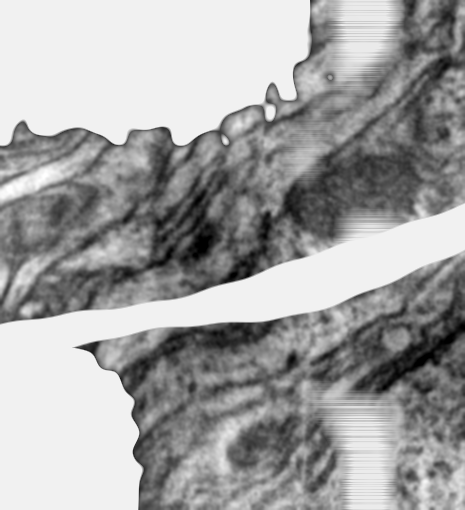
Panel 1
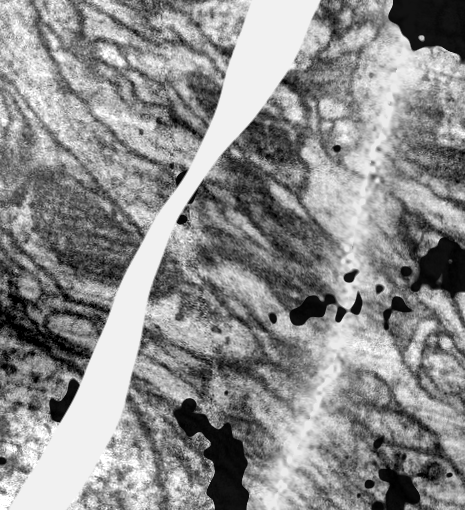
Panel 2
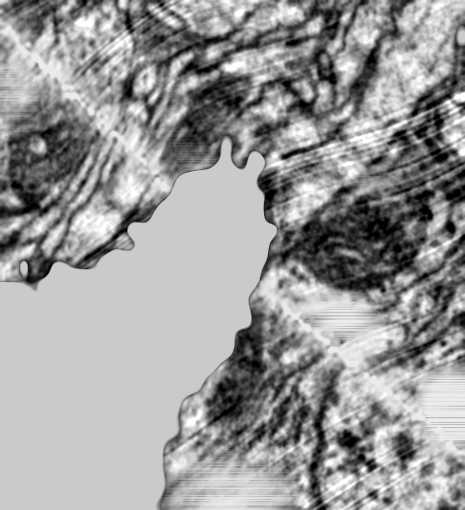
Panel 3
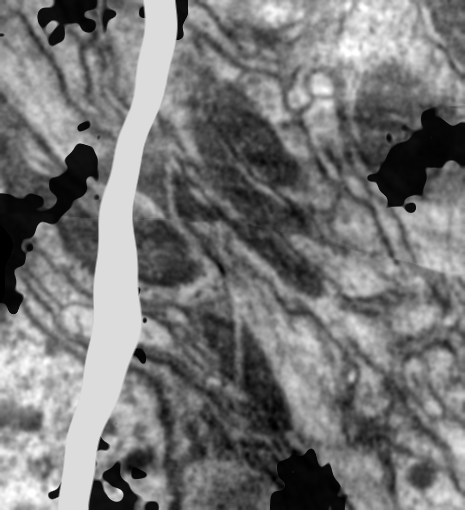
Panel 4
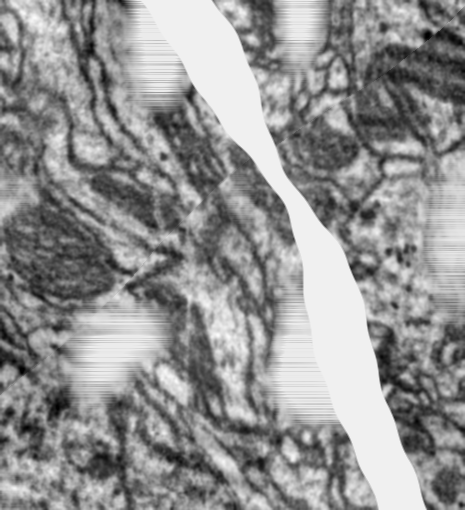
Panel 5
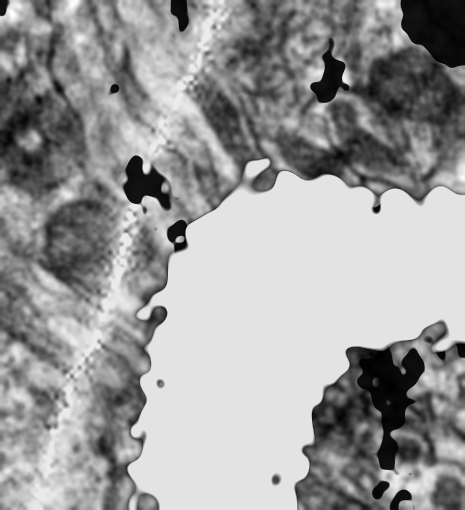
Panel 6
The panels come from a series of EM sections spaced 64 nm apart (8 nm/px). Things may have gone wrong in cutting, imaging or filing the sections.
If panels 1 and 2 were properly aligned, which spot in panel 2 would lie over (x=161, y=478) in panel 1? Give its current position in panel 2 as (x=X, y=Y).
(x=341, y=461)

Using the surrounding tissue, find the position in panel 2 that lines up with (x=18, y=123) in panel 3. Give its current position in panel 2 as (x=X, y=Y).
(x=464, y=118)

